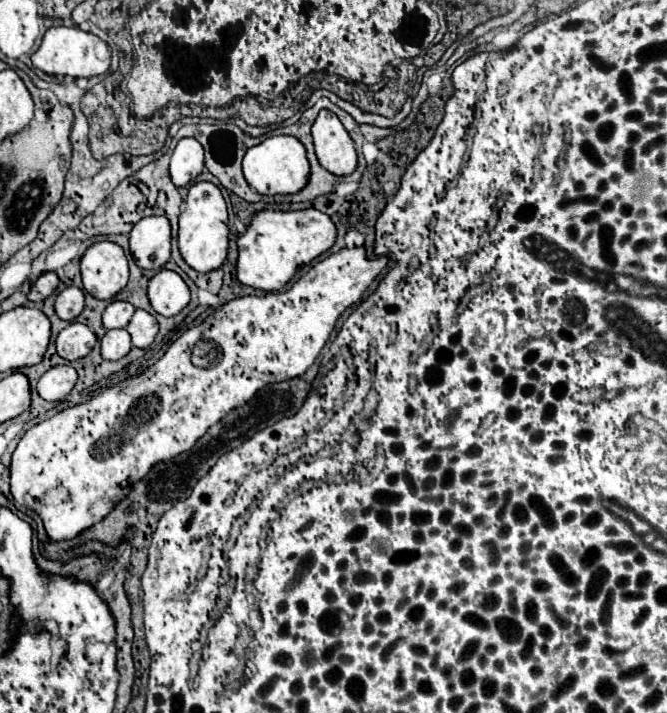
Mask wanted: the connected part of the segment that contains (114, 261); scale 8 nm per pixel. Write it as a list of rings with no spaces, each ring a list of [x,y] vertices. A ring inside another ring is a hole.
[[[97,242],[89,246],[81,258],[83,288],[99,300],[113,298],[125,288],[129,278],[127,258],[115,242]]]

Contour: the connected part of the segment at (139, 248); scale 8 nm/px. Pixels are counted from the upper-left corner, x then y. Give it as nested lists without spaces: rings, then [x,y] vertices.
[[[165,216],[139,220],[129,234],[129,250],[139,268],[159,270],[171,256],[171,226]]]

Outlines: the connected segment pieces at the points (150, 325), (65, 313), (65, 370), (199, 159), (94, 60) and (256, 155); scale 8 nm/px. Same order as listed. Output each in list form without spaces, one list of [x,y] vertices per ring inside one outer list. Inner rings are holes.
[[[135,310],[131,322],[127,324],[127,332],[131,334],[133,346],[147,348],[155,340],[155,336],[159,332],[159,324],[157,324],[157,320],[149,312]]]
[[[67,286],[63,292],[57,294],[55,298],[55,312],[61,320],[75,320],[83,312],[83,292],[77,286]]]
[[[53,366],[37,382],[37,392],[43,400],[63,400],[77,382],[71,366]]]
[[[181,138],[171,154],[171,180],[175,186],[185,186],[203,170],[203,146],[195,138]]]
[[[77,26],[49,28],[43,36],[39,50],[31,56],[33,66],[51,76],[73,76],[73,78],[93,78],[107,74],[111,66],[111,48],[99,36],[83,32]]]
[[[269,136],[261,144],[247,148],[243,156],[243,174],[251,188],[259,194],[293,194],[307,184],[309,162],[303,144],[295,136]]]

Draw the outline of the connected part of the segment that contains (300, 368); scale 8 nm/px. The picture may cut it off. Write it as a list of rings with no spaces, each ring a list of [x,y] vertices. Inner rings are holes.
[[[343,248],[323,262],[317,262],[289,290],[271,292],[265,296],[245,296],[227,302],[207,316],[199,326],[183,332],[165,352],[161,360],[141,372],[137,378],[127,378],[113,388],[103,390],[95,398],[65,408],[53,418],[29,428],[19,440],[11,458],[11,494],[25,506],[35,510],[45,524],[51,540],[75,538],[85,528],[103,520],[113,504],[127,496],[133,482],[141,480],[155,462],[187,452],[215,422],[219,422],[235,406],[249,402],[255,392],[271,382],[283,382],[301,376],[319,356],[329,340],[337,318],[355,302],[361,300],[369,284],[387,266],[387,258],[369,260],[365,248]],[[197,340],[215,342],[223,356],[211,360],[209,368],[191,364],[191,350]]]

